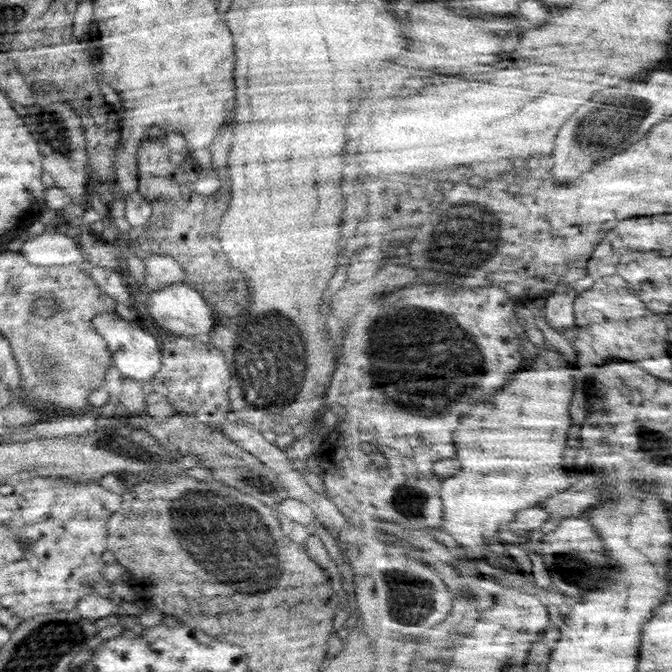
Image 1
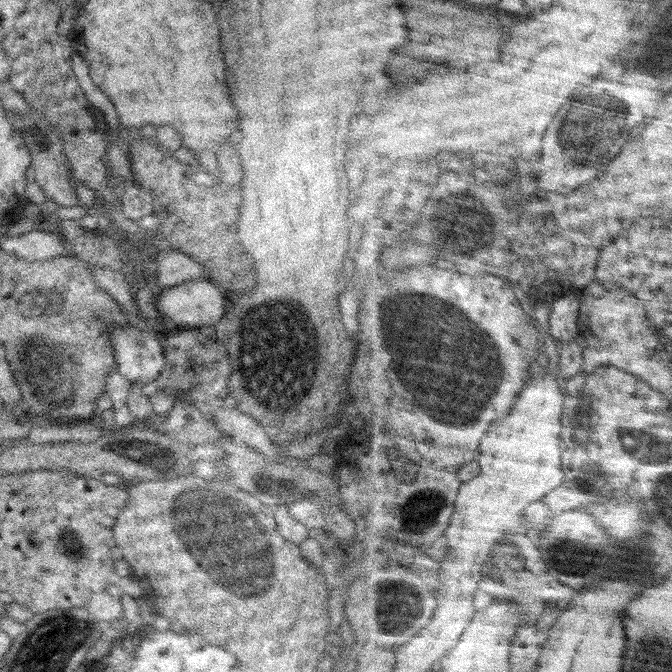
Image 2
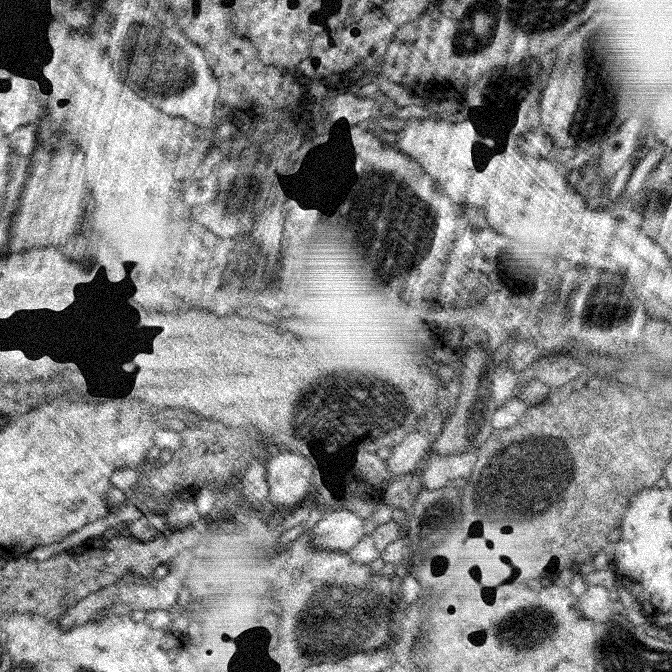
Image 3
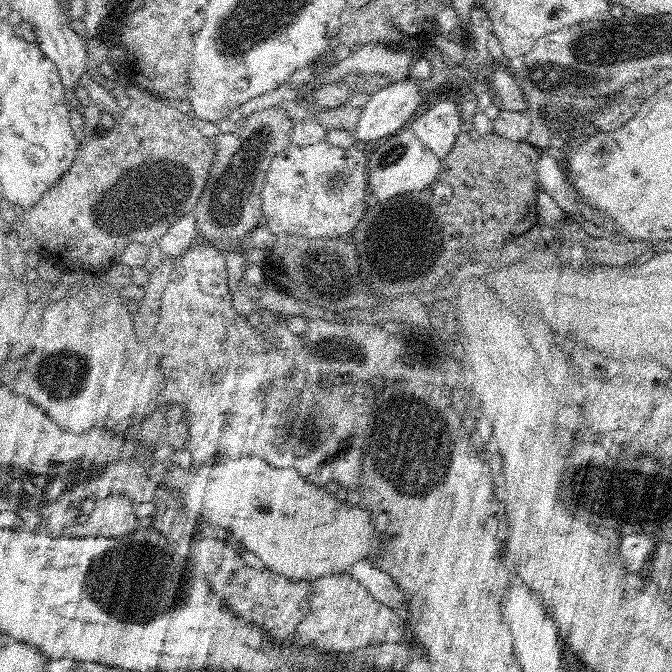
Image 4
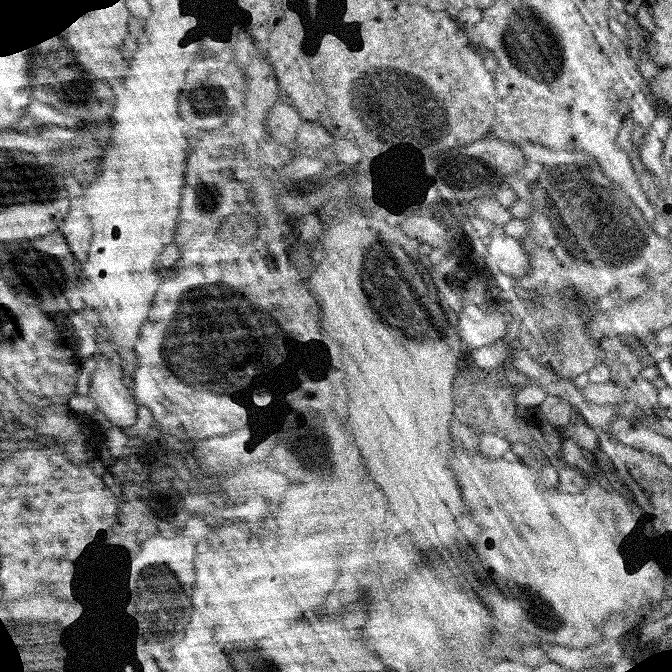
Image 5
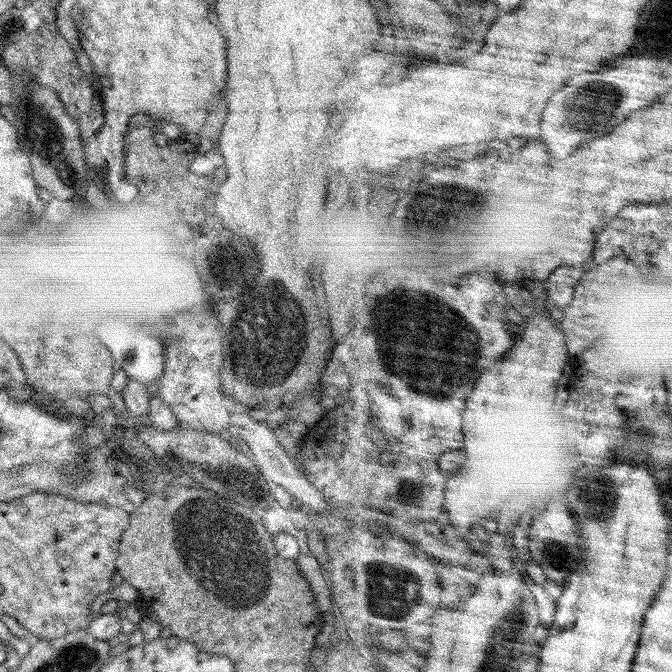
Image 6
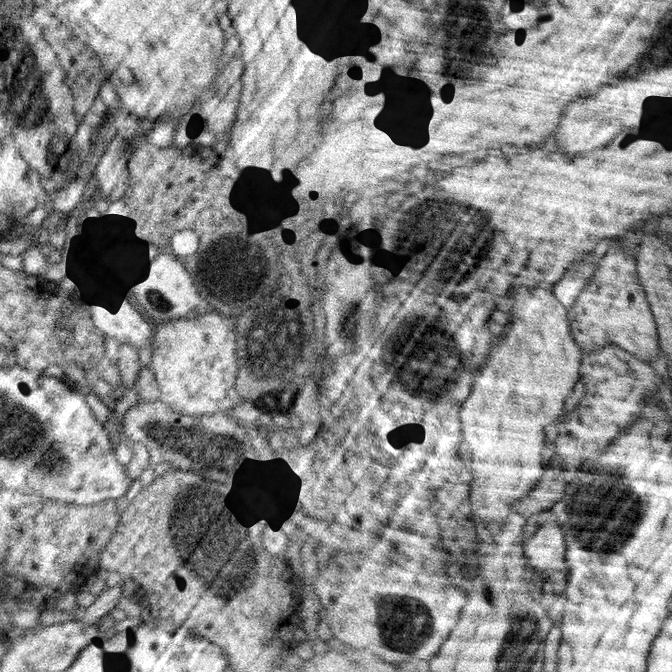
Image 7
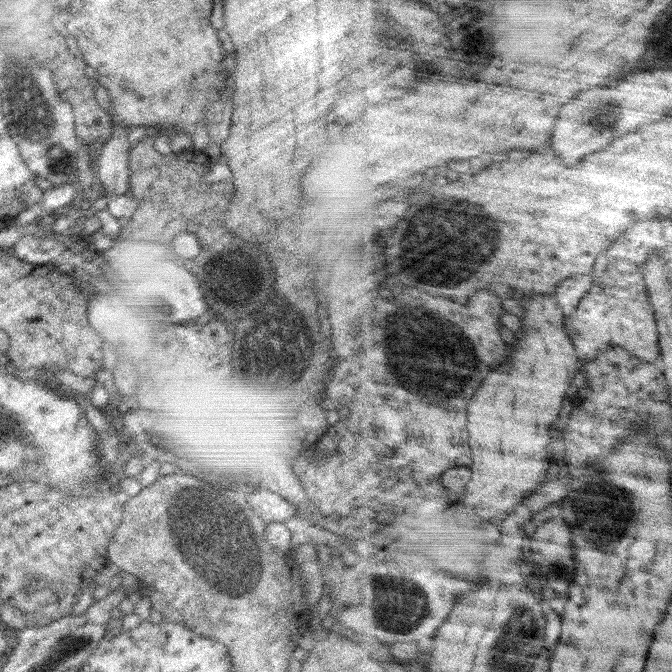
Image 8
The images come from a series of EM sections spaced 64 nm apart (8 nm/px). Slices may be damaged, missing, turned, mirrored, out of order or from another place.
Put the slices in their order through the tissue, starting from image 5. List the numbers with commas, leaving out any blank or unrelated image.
5, 3, 2, 1, 6, 8, 7, 4

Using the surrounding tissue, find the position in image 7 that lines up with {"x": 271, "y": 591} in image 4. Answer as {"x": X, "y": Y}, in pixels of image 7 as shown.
{"x": 598, "y": 382}

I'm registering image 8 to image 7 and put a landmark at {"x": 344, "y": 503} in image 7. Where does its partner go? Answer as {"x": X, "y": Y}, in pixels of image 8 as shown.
{"x": 346, "y": 495}

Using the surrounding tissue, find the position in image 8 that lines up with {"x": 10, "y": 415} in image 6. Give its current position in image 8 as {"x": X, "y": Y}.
{"x": 3, "y": 402}

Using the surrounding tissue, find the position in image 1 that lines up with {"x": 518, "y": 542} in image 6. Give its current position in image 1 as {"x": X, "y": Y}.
{"x": 527, "y": 554}

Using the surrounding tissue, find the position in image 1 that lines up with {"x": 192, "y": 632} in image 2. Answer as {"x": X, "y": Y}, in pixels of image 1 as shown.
{"x": 191, "y": 629}

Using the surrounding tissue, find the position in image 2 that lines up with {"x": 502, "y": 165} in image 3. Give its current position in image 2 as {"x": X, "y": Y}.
{"x": 523, "y": 484}

